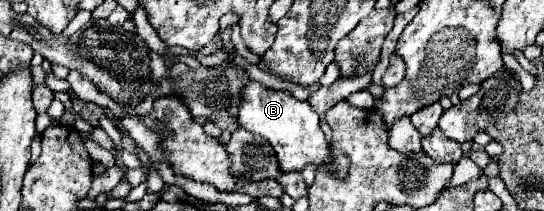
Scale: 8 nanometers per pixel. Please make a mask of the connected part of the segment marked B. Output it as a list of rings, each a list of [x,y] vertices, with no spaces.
[[[244,72],[244,76],[246,84],[242,86],[242,98],[238,102],[238,124],[272,144],[282,172],[302,170],[310,162],[322,166],[332,158],[320,128],[320,116],[314,112],[314,108],[310,108],[308,102],[296,100],[288,90],[276,90],[258,80],[252,80],[248,72]]]

